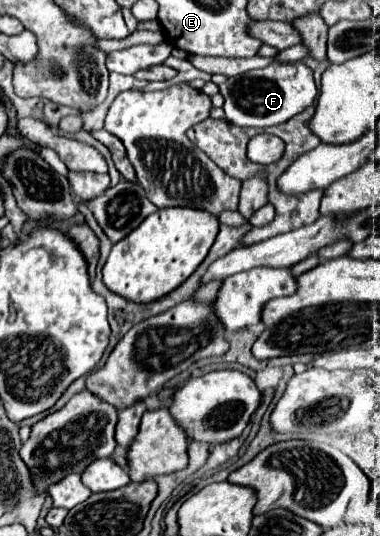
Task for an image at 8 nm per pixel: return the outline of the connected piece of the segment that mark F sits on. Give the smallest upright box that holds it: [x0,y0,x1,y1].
[218,61,318,127]

